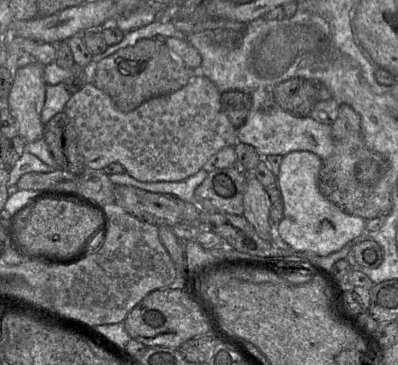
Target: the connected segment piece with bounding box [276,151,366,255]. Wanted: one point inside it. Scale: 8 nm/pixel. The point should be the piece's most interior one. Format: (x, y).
(311, 223)

